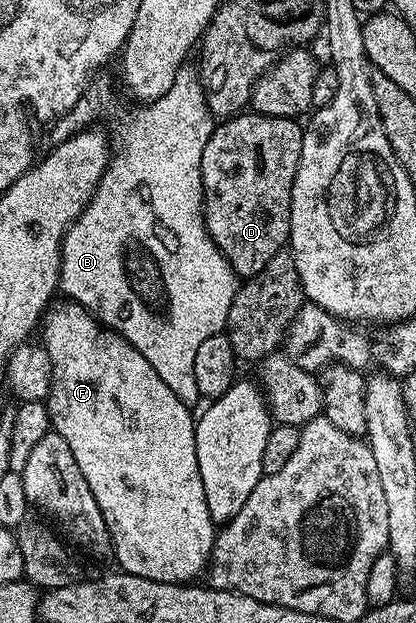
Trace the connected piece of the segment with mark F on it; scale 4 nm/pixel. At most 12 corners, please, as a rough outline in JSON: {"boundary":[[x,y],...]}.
{"boundary":[[71,300],[46,405],[121,571],[191,583],[217,523],[196,423]]}

